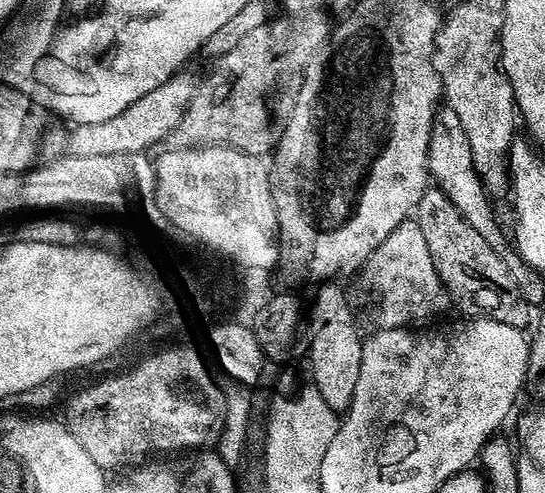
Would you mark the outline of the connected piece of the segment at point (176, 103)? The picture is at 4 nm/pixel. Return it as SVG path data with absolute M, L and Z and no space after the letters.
M188 71L174 74L170 79L166 79L166 83L162 83L162 87L154 87L154 91L142 95L142 99L138 99L137 102L130 103L130 107L126 107L126 111L114 115L114 119L106 119L106 123L75 126L66 137L67 152L71 156L77 157L78 155L126 155L151 150L151 145L158 144L163 137L164 140L171 138L174 127L178 127L182 115L186 115L186 111L194 99L197 84L197 78L192 78Z

